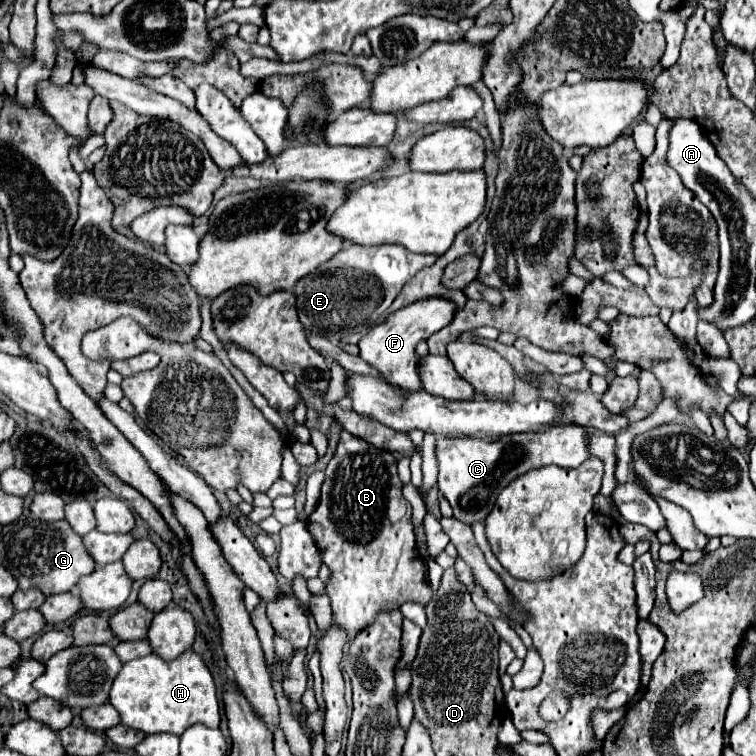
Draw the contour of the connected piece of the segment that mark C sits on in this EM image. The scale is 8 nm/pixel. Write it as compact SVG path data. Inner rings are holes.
M550 426L544 432L524 432L524 434L506 434L496 438L494 442L486 442L486 438L470 438L470 436L454 436L454 438L438 438L436 460L438 460L438 486L444 498L450 502L454 510L454 518L472 524L476 520L484 520L500 490L506 488L514 478L522 476L532 468L542 468L548 464L578 468L584 460L590 458L588 444L590 432L582 426Z

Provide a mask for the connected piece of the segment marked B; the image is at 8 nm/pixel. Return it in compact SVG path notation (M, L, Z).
M344 432L340 436L336 454L326 466L318 508L306 528L322 554L322 562L330 568L326 592L332 602L334 622L348 632L350 640L380 610L398 608L404 602L426 606L432 590L424 582L426 566L416 552L412 506L402 496L396 458L374 446L362 452L362 440L344 440Z

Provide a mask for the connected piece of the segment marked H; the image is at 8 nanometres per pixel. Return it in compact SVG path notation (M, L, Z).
M186 650L182 656L178 656L172 662L164 662L156 654L148 654L144 658L126 662L112 684L108 702L118 710L124 726L142 730L144 734L170 732L170 734L180 736L192 724L204 724L208 728L218 728L218 724L220 724L220 706L218 706L218 698L216 698L214 678L212 678L210 670L206 668L204 660L198 654L194 654L192 650Z

